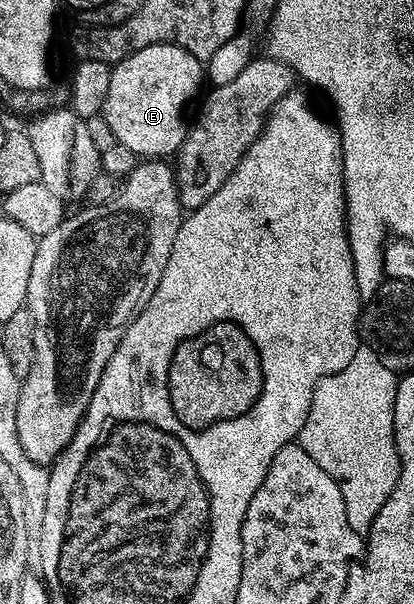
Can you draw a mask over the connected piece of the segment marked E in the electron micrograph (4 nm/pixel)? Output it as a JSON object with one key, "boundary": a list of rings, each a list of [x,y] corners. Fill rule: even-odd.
{"boundary":[[[153,45],[152,47],[144,47],[140,51],[136,51],[132,55],[128,55],[124,60],[117,62],[111,68],[110,82],[108,83],[108,99],[104,99],[104,107],[102,108],[101,117],[108,123],[108,127],[112,127],[112,135],[115,142],[119,146],[123,145],[130,153],[139,153],[139,158],[142,159],[166,159],[170,156],[177,154],[178,150],[182,148],[182,143],[186,139],[188,132],[188,121],[182,118],[182,112],[186,109],[186,104],[193,99],[198,93],[198,88],[202,85],[202,77],[204,81],[204,65],[197,57],[194,57],[188,51],[184,51],[175,45]]]}

